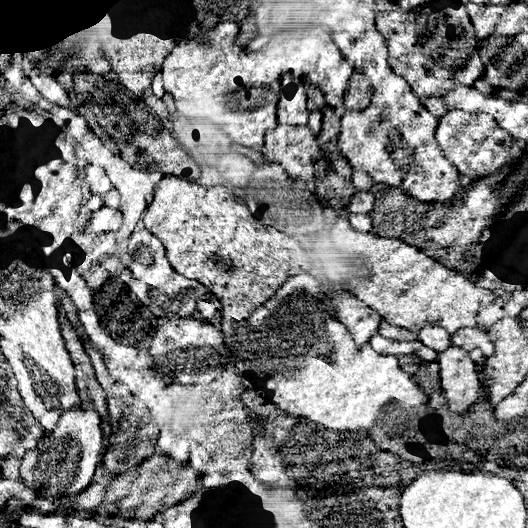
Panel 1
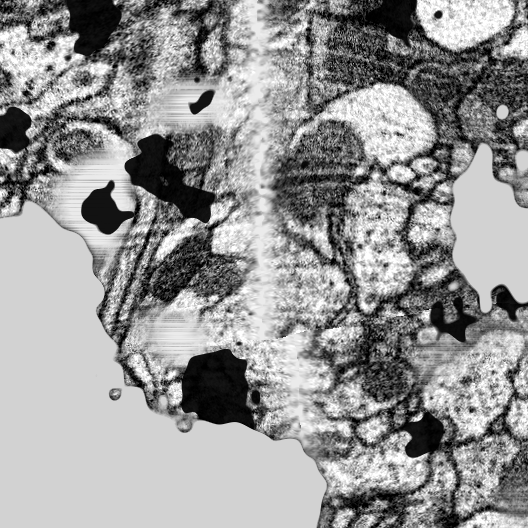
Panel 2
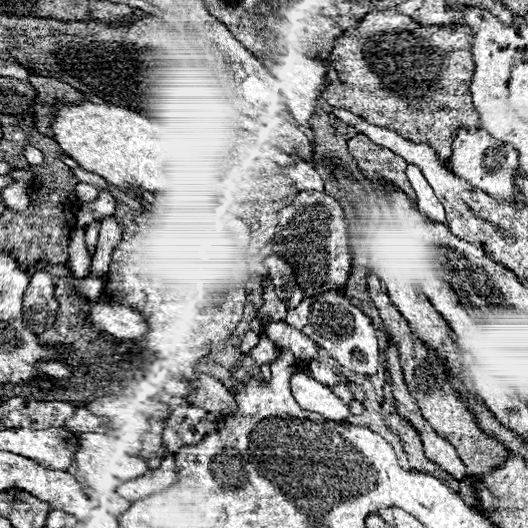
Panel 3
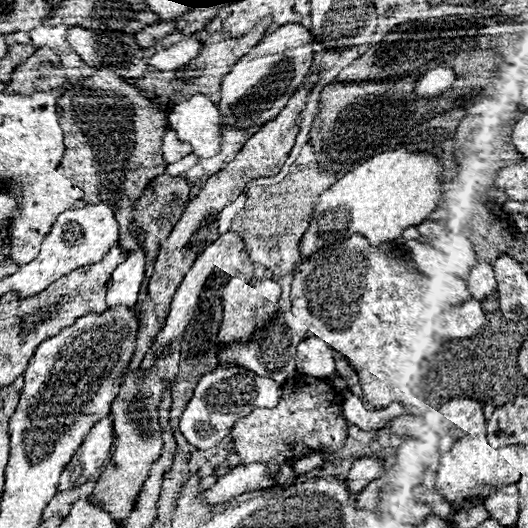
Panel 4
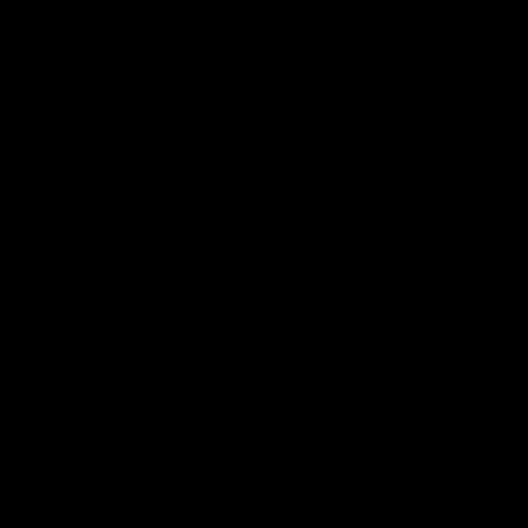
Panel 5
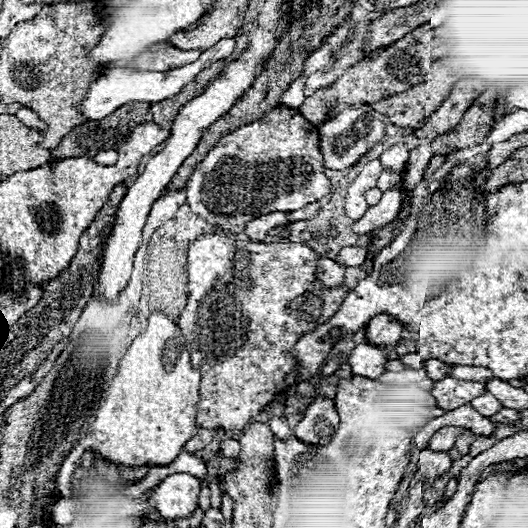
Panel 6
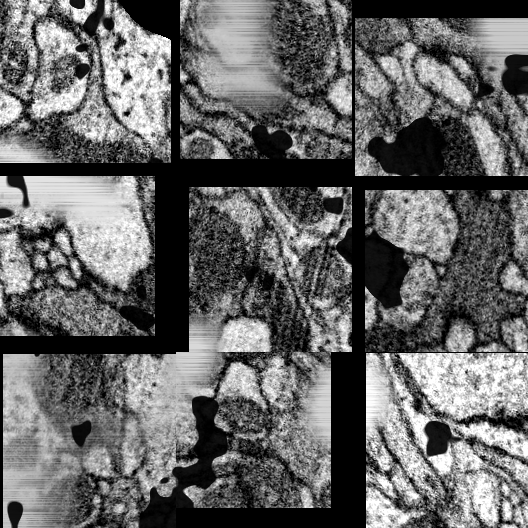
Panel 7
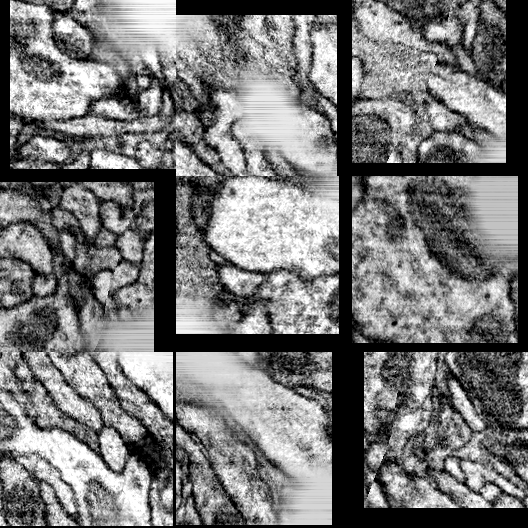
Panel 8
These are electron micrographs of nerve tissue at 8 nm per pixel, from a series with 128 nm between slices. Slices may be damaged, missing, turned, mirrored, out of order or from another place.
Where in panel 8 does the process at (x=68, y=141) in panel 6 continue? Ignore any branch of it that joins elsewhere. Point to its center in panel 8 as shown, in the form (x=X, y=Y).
(x=496, y=48)

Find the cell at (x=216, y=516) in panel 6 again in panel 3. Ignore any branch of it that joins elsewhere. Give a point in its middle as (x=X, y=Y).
(x=0, y=168)

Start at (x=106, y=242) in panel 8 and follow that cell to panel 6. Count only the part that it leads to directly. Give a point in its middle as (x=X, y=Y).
(x=509, y=416)

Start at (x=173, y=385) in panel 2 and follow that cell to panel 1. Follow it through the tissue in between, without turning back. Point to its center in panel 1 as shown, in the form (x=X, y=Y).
(x=100, y=181)

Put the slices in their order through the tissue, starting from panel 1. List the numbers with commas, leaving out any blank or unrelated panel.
1, 2, 7, 4, 3, 8, 6

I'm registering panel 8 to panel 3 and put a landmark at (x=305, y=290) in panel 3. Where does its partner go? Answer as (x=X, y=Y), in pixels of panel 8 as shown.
(x=493, y=416)

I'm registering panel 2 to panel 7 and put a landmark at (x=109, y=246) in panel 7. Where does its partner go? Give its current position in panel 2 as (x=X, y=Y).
(x=417, y=122)

